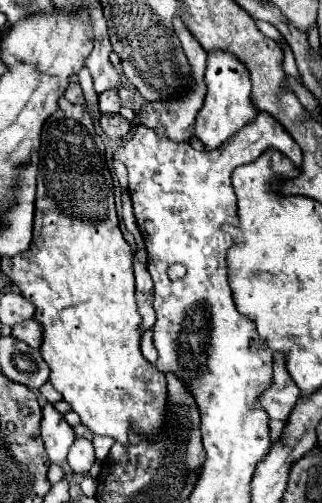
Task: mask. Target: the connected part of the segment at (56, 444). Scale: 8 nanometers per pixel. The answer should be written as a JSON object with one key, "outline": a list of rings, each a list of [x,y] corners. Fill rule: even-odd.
{"outline":[[[51,404],[43,406],[41,436],[45,442],[45,450],[49,454],[49,460],[57,466],[63,466],[67,462],[69,448],[75,442],[75,434],[73,434],[73,428],[65,422],[63,414],[59,414]]]}

